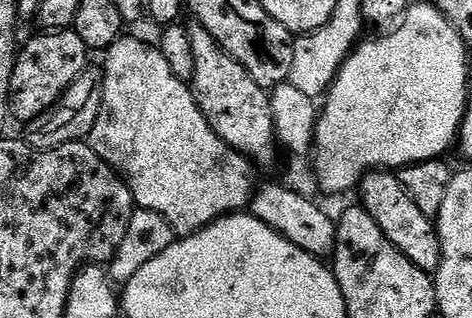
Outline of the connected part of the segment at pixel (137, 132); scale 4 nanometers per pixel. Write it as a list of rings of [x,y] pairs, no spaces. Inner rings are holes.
[[[123,35],[110,49],[104,50],[103,57],[105,57],[105,65],[103,64],[103,76],[101,78],[101,110],[95,119],[95,127],[89,132],[87,144],[95,151],[95,155],[99,155],[99,159],[103,159],[118,175],[124,178],[125,186],[133,196],[134,206],[147,211],[155,211],[163,219],[167,219],[167,223],[172,227],[178,238],[190,237],[192,233],[206,229],[212,221],[217,221],[221,217],[228,217],[230,213],[244,210],[250,204],[255,193],[255,188],[253,189],[254,166],[249,158],[235,152],[223,139],[219,139],[219,135],[215,135],[215,131],[207,123],[203,111],[197,105],[197,99],[193,95],[192,88],[186,82],[180,81],[175,75],[175,71],[171,71],[171,66],[167,64],[167,59],[163,59],[160,48],[153,46],[152,49],[147,42],[140,41],[137,37]]]

